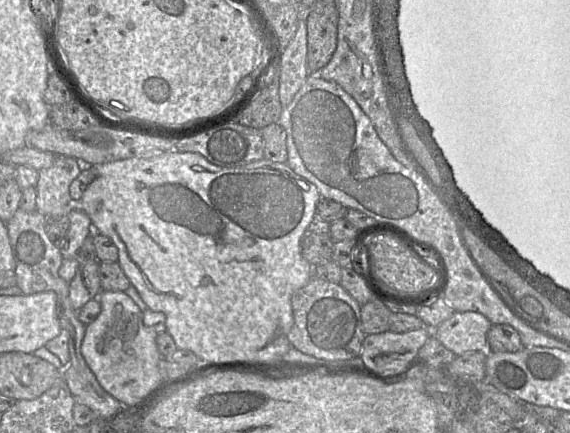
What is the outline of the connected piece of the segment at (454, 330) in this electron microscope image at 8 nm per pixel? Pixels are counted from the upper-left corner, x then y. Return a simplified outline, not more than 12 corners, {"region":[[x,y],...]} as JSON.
{"region":[[454,312],[433,335],[456,356],[487,349],[492,323]]}

